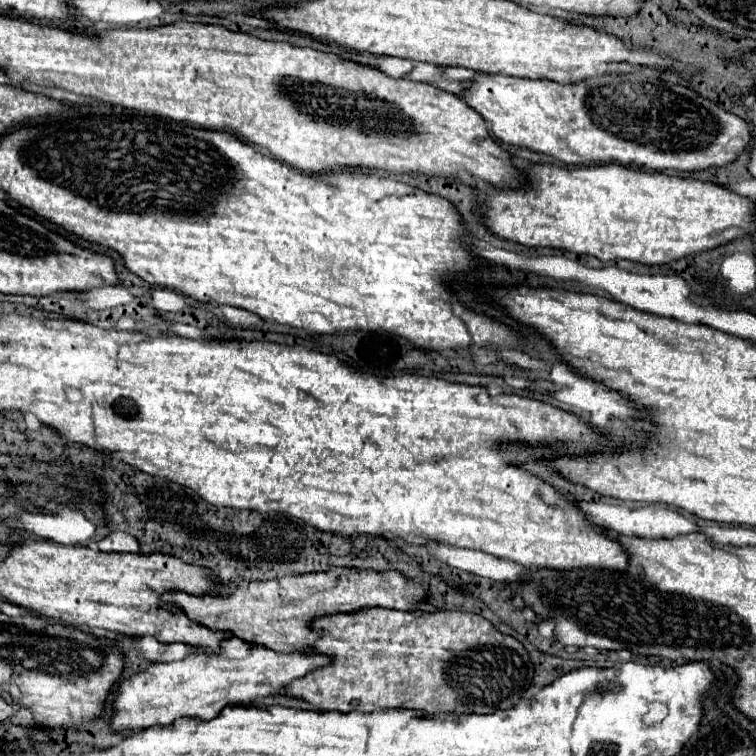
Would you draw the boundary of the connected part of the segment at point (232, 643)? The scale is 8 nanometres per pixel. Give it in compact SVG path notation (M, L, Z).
M234 635L224 637L220 641L218 651L200 651L192 649L184 659L172 661L172 663L154 663L142 669L140 673L132 675L130 679L124 679L112 697L112 733L126 733L126 731L136 731L136 729L148 729L154 725L168 727L180 717L198 717L202 721L214 719L220 709L226 705L246 705L252 703L260 697L268 697L274 693L280 693L288 683L292 683L298 677L304 677L308 671L324 667L328 657L316 655L316 653L276 653L270 649L264 649L260 645L248 645L246 641L240 641Z

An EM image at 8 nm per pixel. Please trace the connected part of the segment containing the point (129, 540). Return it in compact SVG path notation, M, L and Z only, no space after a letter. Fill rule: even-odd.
M112 531L104 539L98 541L98 549L106 551L106 553L138 553L140 545L132 535Z

